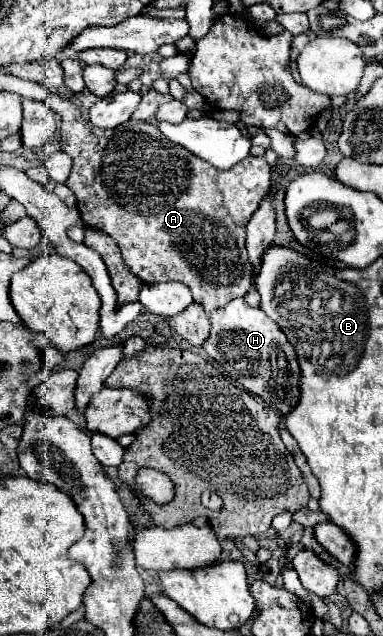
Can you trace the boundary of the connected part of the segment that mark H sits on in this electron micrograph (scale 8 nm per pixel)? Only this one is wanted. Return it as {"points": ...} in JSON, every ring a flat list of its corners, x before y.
{"points":[[243,297,233,299,225,307,211,315,211,335,203,343,205,353,221,367,221,371,237,381,245,391,263,399,267,407,277,411,281,417,293,409,299,401,299,379,301,367,297,353,287,341,279,325,265,315,265,311,247,305]]}

